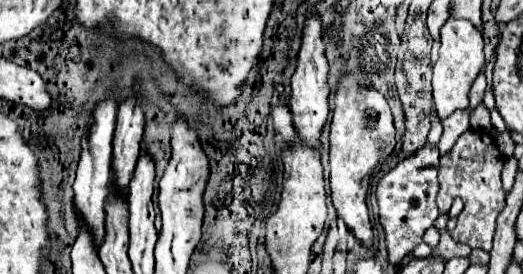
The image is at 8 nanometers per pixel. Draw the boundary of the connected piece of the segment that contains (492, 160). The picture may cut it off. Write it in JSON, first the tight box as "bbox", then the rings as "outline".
{"bbox":[438,130,506,252],"outline":[[[468,130],[458,138],[450,154],[440,158],[440,192],[438,192],[438,208],[440,212],[448,212],[448,206],[456,196],[464,201],[464,208],[458,216],[456,228],[450,232],[456,242],[468,244],[470,248],[482,248],[486,252],[492,249],[496,230],[496,220],[505,206],[506,193],[503,190],[501,172],[505,164],[504,155],[492,142],[488,132]]]}

